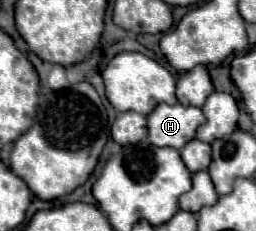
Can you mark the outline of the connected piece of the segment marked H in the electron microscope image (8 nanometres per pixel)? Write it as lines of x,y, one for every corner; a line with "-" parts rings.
160,103
148,115
148,139
156,147
174,147
180,151
190,139
196,137
196,129
204,121
206,117
198,107

